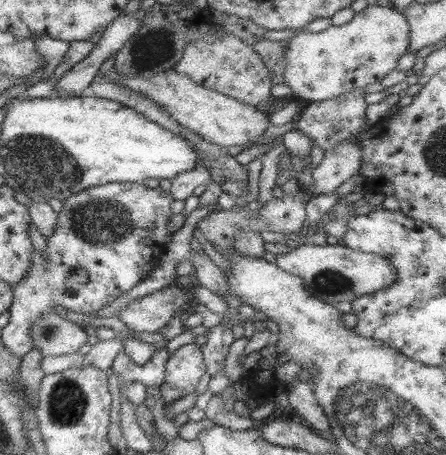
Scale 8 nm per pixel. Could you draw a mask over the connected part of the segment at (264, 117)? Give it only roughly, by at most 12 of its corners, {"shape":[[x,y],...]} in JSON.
{"shape":[[173,69],[109,76],[223,150],[249,148],[269,114]]}

